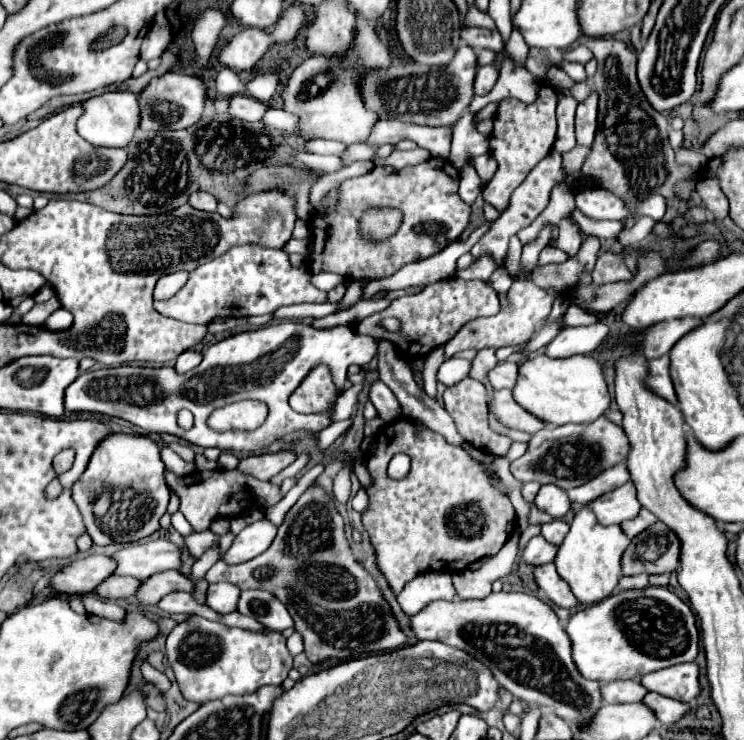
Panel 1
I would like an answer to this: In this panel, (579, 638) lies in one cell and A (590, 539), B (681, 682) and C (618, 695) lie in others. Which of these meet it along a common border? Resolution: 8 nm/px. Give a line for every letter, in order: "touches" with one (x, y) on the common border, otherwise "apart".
A: touches (597, 601)
B: touches (654, 671)
C: touches (619, 679)

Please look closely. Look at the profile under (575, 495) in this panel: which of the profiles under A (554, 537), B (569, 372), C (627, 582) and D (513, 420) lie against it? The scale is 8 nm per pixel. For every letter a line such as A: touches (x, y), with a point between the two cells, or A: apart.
A: apart
B: apart
C: apart
D: apart

